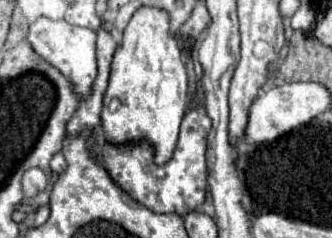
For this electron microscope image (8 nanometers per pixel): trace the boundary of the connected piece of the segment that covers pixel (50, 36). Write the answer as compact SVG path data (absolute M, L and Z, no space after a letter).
M40 17L30 25L28 41L42 59L46 59L50 65L54 65L72 83L74 95L78 95L80 99L88 99L92 95L92 85L98 75L96 33L92 29L76 27L66 21L54 21L54 19Z

